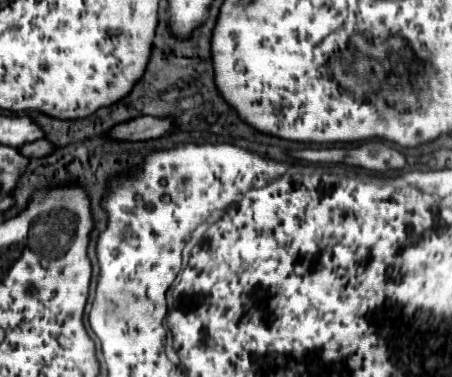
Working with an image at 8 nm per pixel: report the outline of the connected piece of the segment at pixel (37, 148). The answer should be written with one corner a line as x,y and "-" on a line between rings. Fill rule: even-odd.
42,138
42,140
36,140
32,144
24,144
20,150
24,150
26,156
30,156
30,158
42,158
42,156
48,156
54,152
54,144
46,138

